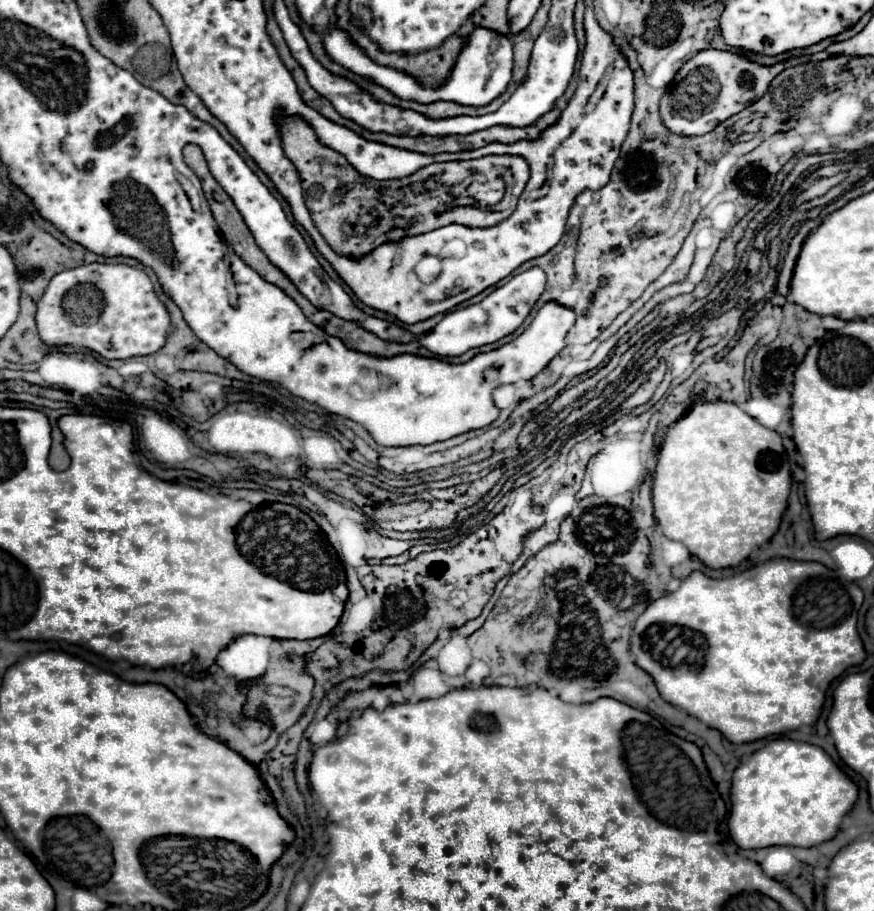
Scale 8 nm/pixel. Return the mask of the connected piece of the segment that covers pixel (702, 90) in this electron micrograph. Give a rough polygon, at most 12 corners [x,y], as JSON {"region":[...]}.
{"region":[[700,50],[660,102],[666,128],[702,136],[806,60],[762,66]]}

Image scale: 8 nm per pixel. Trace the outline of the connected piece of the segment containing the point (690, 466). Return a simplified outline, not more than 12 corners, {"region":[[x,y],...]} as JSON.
{"region":[[698,400],[668,428],[654,518],[714,570],[778,530],[780,436]]}

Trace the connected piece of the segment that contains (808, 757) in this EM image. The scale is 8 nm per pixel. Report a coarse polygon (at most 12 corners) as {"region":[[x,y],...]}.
{"region":[[776,738],[734,770],[728,836],[810,848],[858,786],[822,748]]}

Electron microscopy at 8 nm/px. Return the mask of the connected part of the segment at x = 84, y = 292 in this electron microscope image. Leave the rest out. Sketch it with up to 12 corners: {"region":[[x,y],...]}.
{"region":[[94,262],[50,280],[48,346],[154,354],[170,314],[144,270]]}

